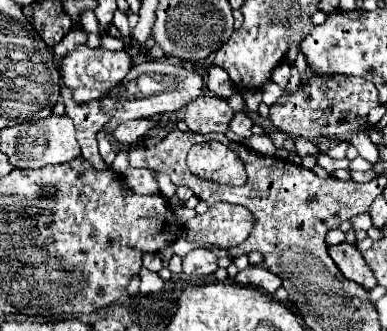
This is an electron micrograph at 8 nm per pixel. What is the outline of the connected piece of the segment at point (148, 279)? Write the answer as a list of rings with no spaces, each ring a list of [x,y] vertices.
[[[141,268],[139,270],[139,278],[141,278],[141,292],[143,294],[153,294],[153,292],[159,292],[165,284],[165,280],[157,274],[157,272],[151,272],[147,268]]]

